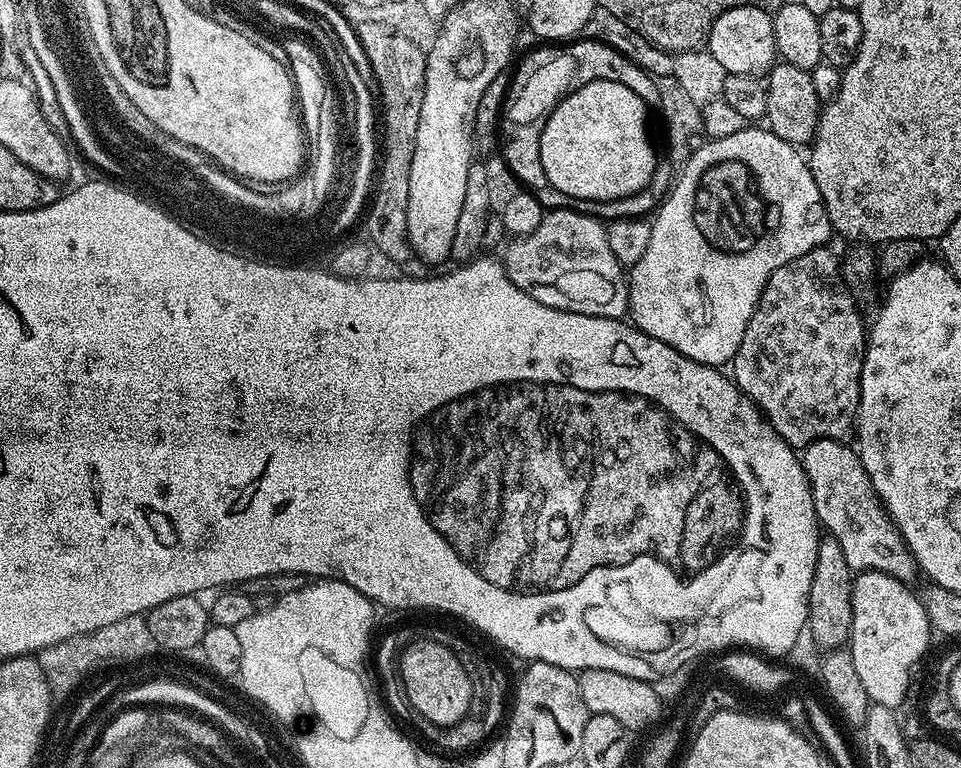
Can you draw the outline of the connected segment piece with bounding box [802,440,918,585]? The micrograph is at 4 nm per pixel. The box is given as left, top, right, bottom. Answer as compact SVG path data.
M819 440L809 444L802 452L802 463L805 477L812 484L812 501L817 521L825 533L842 546L842 554L846 554L846 562L853 573L881 572L898 578L903 584L911 585L912 579L918 576L918 565L914 554L909 550L907 542L900 536L896 524L888 517L888 510L883 500L876 495L874 486L862 466L855 447L839 440Z

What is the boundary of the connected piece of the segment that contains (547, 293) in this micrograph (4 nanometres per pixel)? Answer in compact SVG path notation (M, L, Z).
M553 208L543 213L541 224L534 231L511 239L505 248L502 263L507 276L543 305L563 312L612 319L621 319L627 313L625 269L610 250L605 225L592 216Z

